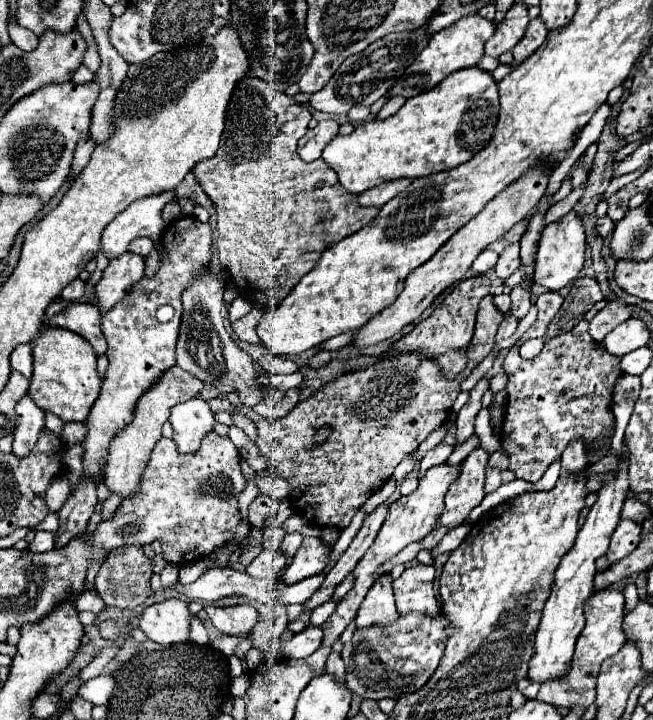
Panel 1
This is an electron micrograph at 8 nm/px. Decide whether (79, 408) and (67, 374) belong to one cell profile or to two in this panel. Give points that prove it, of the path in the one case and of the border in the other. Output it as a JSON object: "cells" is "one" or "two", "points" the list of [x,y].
{"cells":"one","points":[[80,393]]}

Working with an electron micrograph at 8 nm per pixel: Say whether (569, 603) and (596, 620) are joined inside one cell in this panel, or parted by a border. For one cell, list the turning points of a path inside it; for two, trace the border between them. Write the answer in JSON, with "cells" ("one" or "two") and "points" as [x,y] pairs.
{"cells":"two","points":[[569,668],[579,634],[581,634],[586,624],[584,609],[586,608],[587,600],[594,594],[594,591]]}

